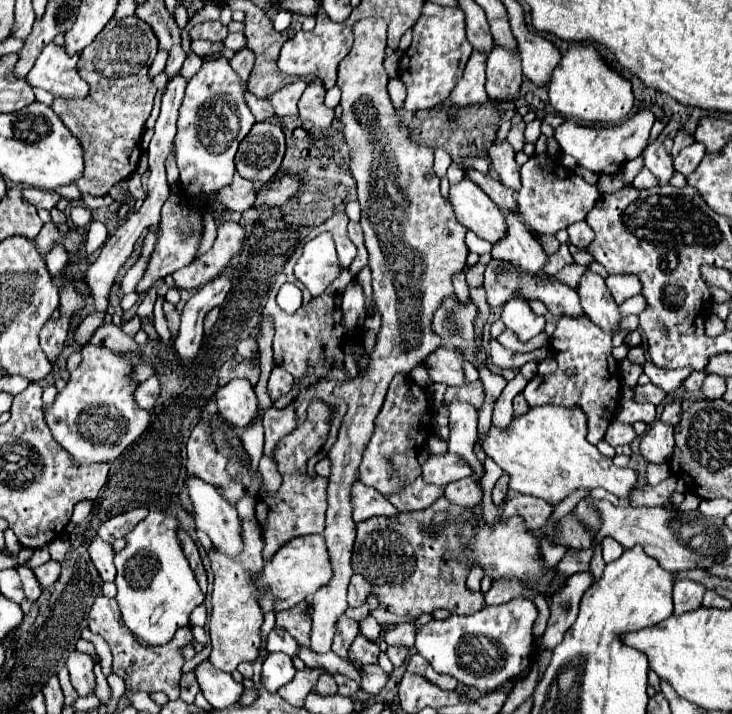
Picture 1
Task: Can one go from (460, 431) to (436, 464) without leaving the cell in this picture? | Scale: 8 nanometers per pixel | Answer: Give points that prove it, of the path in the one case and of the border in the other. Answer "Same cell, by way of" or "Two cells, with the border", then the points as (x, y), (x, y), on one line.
Two cells, with the border (449, 452), (451, 452), (453, 455), (456, 455), (457, 457), (462, 457), (463, 461), (466, 461), (471, 466), (472, 476)

